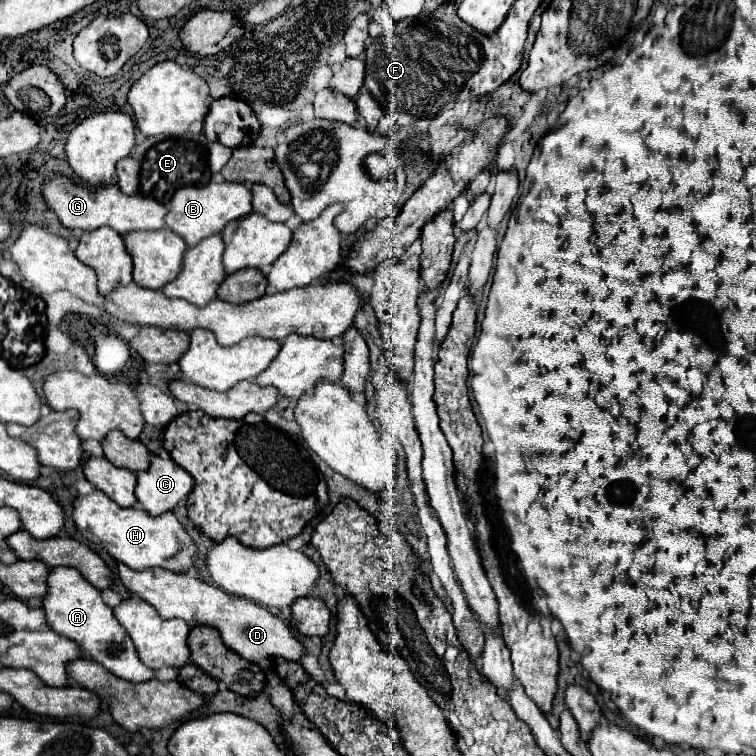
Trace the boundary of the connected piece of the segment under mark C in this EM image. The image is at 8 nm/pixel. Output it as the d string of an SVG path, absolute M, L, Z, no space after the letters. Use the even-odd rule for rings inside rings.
M151 456L151 468L137 474L137 502L153 516L173 510L191 490L191 474L171 458Z

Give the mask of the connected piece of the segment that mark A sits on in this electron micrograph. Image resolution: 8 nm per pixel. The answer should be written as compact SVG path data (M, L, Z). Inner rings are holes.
M59 566L49 574L49 594L43 600L43 610L47 614L47 622L61 636L77 642L85 656L99 662L103 668L113 672L119 678L131 682L147 682L155 678L155 670L147 668L135 652L135 646L123 626L115 620L113 610L103 604L101 592L91 586L75 568Z

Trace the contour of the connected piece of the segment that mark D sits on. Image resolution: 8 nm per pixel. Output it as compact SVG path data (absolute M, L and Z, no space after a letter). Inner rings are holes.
M119 564L117 570L119 570L119 578L125 584L125 588L129 592L137 594L139 598L143 598L145 602L149 602L151 606L155 606L163 620L181 618L181 620L189 622L191 626L197 626L197 624L213 626L223 634L221 638L231 652L239 654L241 658L247 658L247 662L251 660L253 664L257 664L263 670L271 670L273 658L285 658L291 662L299 662L301 656L305 654L303 642L299 642L291 634L289 626L283 620L279 620L277 616L273 616L261 604L255 604L255 602L239 598L239 596L229 596L221 588L199 582L193 576L167 572L163 568L131 570L129 566Z

